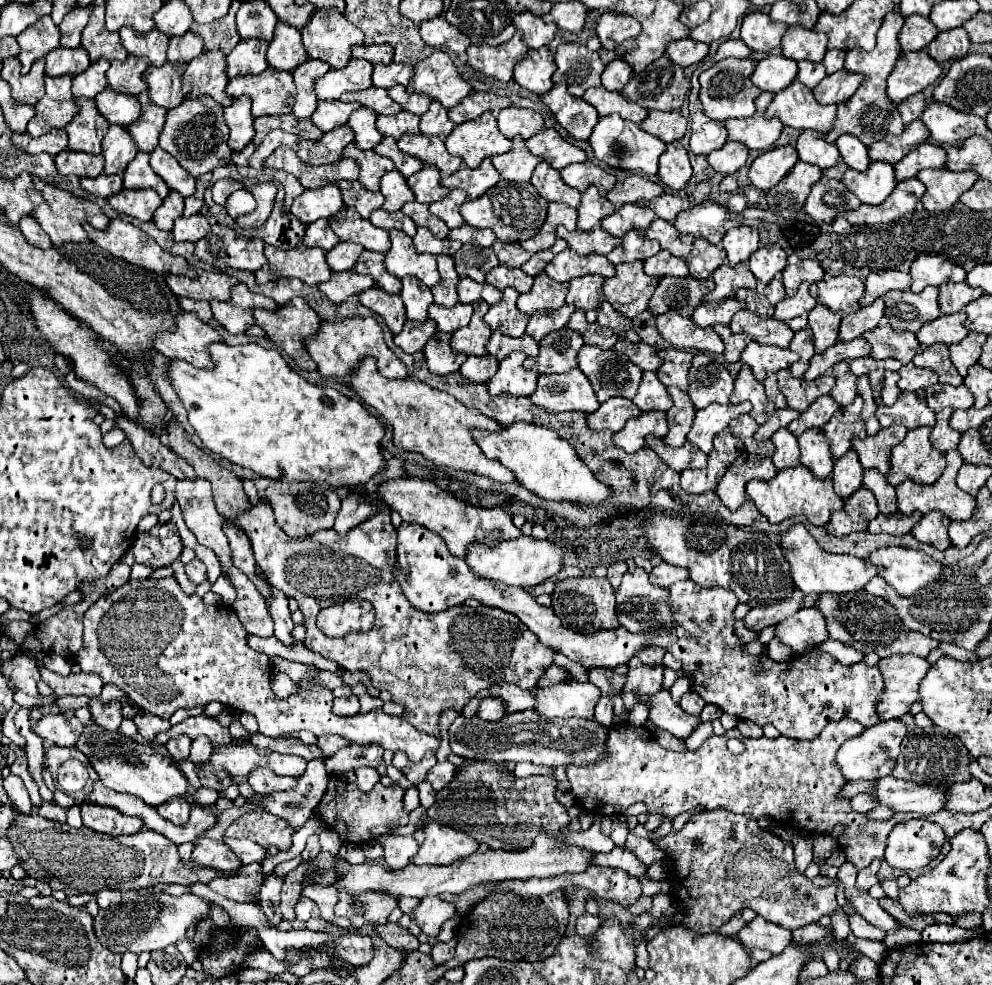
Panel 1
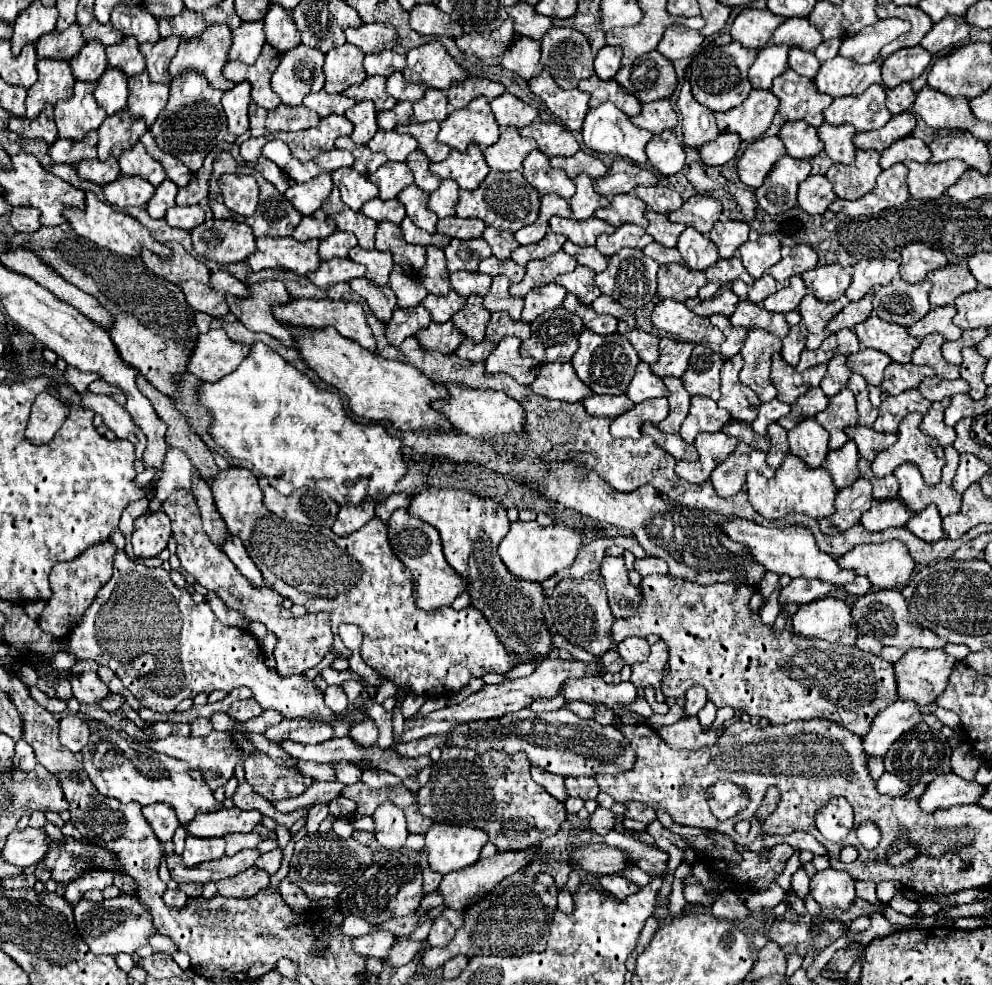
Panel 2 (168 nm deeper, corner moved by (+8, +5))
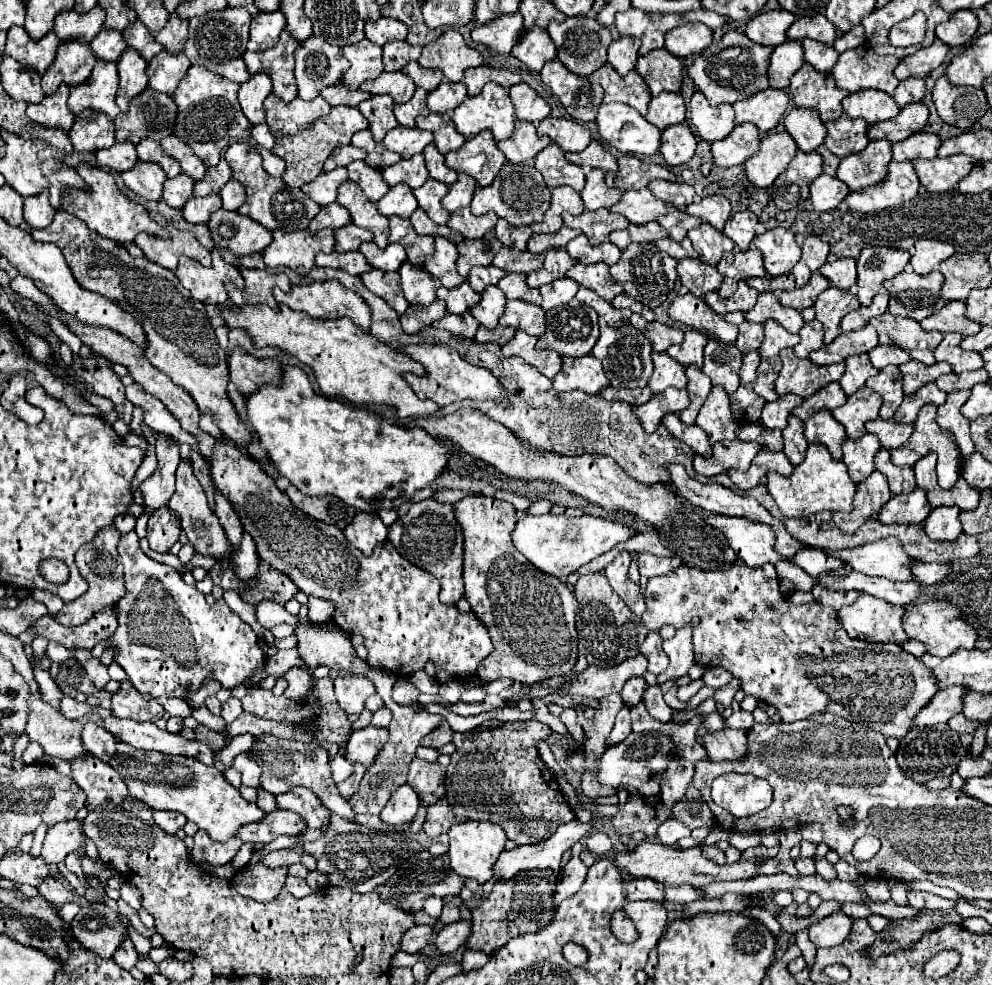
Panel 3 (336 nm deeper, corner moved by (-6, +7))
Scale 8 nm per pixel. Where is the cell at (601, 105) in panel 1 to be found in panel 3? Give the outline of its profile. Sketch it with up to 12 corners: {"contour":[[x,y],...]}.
{"contour":[[606,63],[590,75],[604,103],[648,113],[652,95],[636,71],[622,77]]}

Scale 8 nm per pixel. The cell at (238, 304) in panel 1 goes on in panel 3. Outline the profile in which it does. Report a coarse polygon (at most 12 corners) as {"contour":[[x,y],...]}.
{"contour":[[212,251],[212,267],[182,257],[176,275],[206,305],[228,301],[232,281],[244,289],[240,271]]}

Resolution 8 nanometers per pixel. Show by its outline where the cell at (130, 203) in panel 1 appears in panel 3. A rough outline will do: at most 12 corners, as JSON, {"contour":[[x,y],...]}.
{"contour":[[138,161],[120,177],[148,201],[162,197],[166,173],[160,165]]}

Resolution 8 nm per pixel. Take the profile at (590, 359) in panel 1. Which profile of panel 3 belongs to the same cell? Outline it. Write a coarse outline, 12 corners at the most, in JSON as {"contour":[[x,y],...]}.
{"contour":[[600,319],[592,355],[614,389],[652,375],[652,345],[632,325]]}

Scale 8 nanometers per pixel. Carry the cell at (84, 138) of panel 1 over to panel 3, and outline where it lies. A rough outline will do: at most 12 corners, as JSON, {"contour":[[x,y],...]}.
{"contour":[[96,61],[90,77],[70,87],[68,107],[116,119],[116,65]]}

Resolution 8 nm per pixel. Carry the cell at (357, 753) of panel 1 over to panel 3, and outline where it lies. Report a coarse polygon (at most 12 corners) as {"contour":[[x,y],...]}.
{"contour":[[386,707],[374,713],[374,727],[388,727],[392,713]]}

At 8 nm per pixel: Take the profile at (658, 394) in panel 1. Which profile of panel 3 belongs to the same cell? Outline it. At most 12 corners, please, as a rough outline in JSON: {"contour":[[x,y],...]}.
{"contour":[[654,353],[652,393],[686,389],[682,365],[666,353]]}

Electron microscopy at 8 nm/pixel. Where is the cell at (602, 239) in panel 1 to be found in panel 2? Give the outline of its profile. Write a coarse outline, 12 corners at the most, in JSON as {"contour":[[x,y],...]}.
{"contour":[[602,219],[548,221],[554,233],[566,235],[576,245],[594,245],[614,227]]}

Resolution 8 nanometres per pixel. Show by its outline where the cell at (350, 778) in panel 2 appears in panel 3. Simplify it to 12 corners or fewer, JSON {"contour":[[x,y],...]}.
{"contour":[[340,753],[330,759],[332,779],[336,783],[354,773],[354,763]]}

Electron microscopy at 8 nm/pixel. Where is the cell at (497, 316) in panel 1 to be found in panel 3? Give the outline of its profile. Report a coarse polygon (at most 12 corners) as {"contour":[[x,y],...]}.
{"contour":[[508,273],[498,289],[506,299],[540,305],[540,291],[526,285],[524,273]]}

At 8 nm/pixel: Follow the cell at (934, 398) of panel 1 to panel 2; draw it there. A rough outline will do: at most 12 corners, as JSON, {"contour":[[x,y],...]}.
{"contour":[[928,377],[920,393],[928,401],[942,401],[968,393],[968,381]]}

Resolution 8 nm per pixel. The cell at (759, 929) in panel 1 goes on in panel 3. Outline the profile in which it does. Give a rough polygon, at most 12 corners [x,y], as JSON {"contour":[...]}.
{"contour":[[838,911],[810,925],[816,947],[840,945],[852,917]]}

